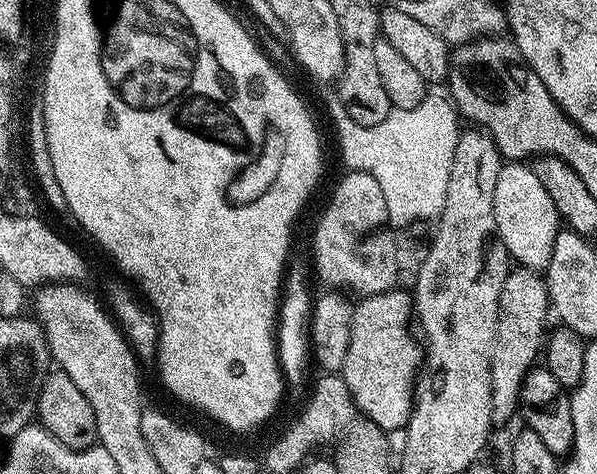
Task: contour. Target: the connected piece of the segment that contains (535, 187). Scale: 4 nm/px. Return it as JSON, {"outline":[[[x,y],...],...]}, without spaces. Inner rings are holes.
{"outline":[[[520,161],[503,164],[496,181],[493,213],[496,215],[498,236],[513,262],[522,267],[544,271],[551,260],[562,222],[552,197],[531,166]]]}

